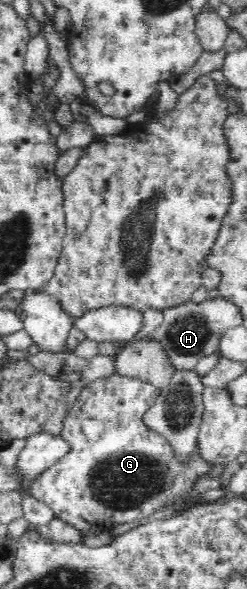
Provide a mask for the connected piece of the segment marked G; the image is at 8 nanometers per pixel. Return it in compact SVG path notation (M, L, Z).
M115 373L86 384L59 433L61 440L69 446L69 453L53 467L47 468L30 485L24 487L28 494L44 503L53 511L55 518L75 527L84 535L109 532L114 526L122 523L139 523L153 513L161 513L161 509L177 509L177 505L188 507L199 503L216 502L230 496L231 492L227 489L218 487L206 491L201 486L201 493L187 497L201 479L207 479L207 475L213 471L214 463L202 457L199 443L189 455L189 459L182 461L174 451L172 443L143 426L141 420L143 413L153 405L159 395L160 389L152 383L121 377Z

